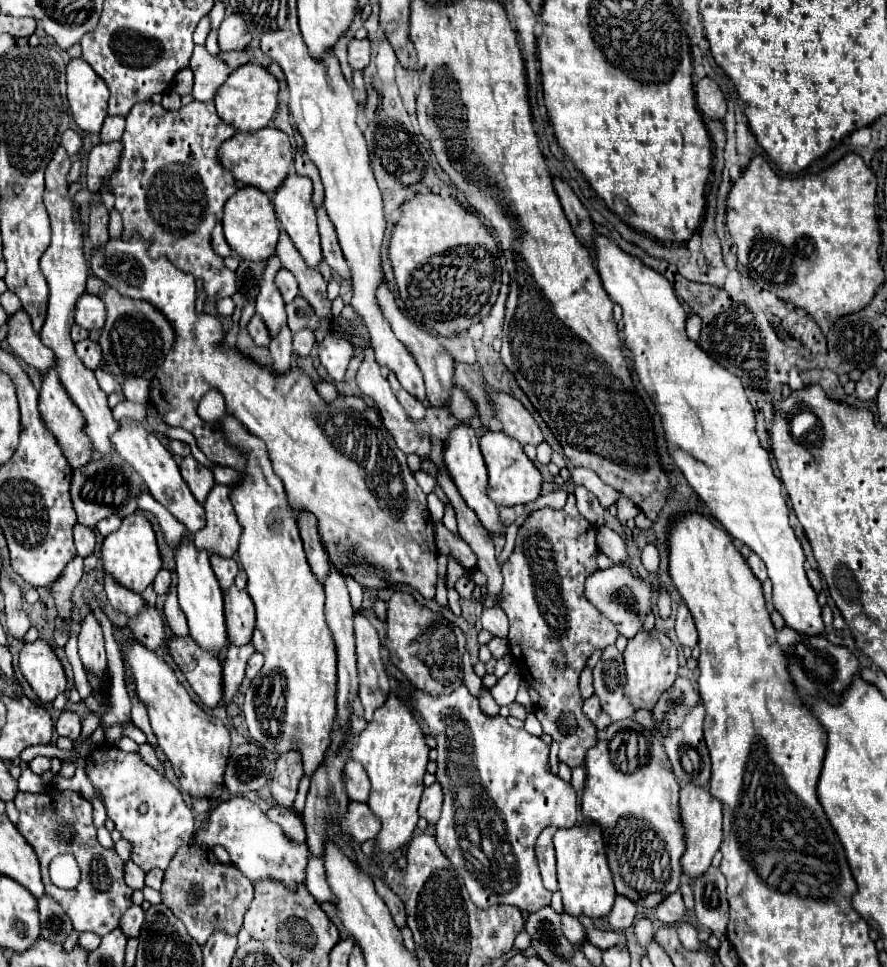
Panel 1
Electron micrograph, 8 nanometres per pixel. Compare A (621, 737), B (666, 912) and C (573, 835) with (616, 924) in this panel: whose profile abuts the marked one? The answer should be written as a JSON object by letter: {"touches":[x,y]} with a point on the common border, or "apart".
{"A":{"touches":[630,900]},"B":"apart","C":{"touches":[611,906]}}

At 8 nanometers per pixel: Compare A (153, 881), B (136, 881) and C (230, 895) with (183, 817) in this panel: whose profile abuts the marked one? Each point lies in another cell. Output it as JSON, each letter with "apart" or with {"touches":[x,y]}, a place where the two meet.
{"A":{"touches":[156,868]},"B":{"touches":[138,866]},"C":{"touches":[177,852]}}

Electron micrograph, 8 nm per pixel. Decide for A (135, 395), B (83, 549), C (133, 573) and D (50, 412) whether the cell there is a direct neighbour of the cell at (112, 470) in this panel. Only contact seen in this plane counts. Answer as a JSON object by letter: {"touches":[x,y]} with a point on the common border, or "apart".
{"A":"apart","B":{"touches":[86,526]},"C":{"touches":[130,515]},"D":{"touches":[86,463]}}

